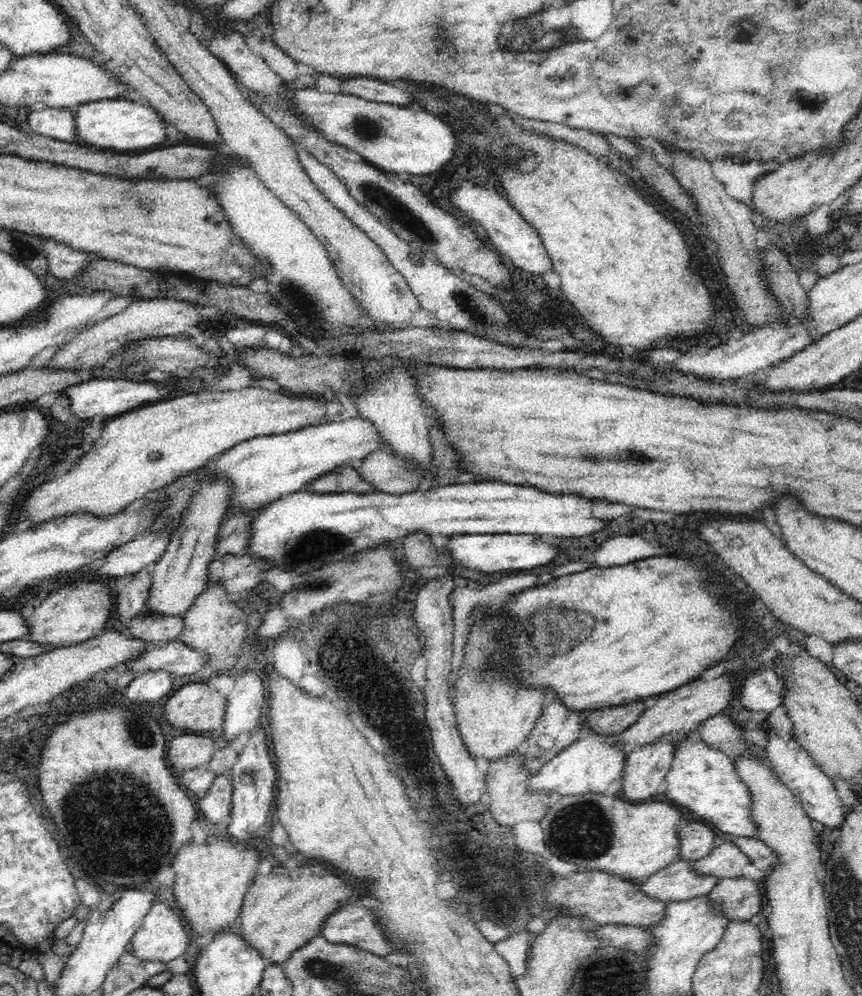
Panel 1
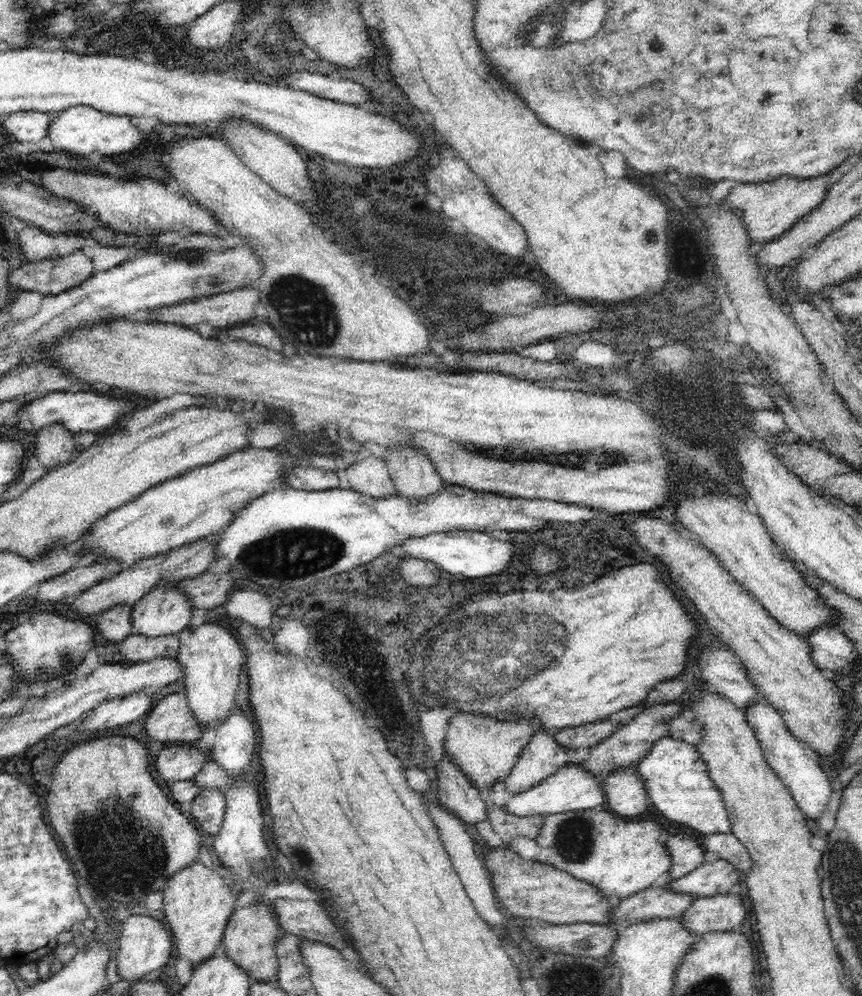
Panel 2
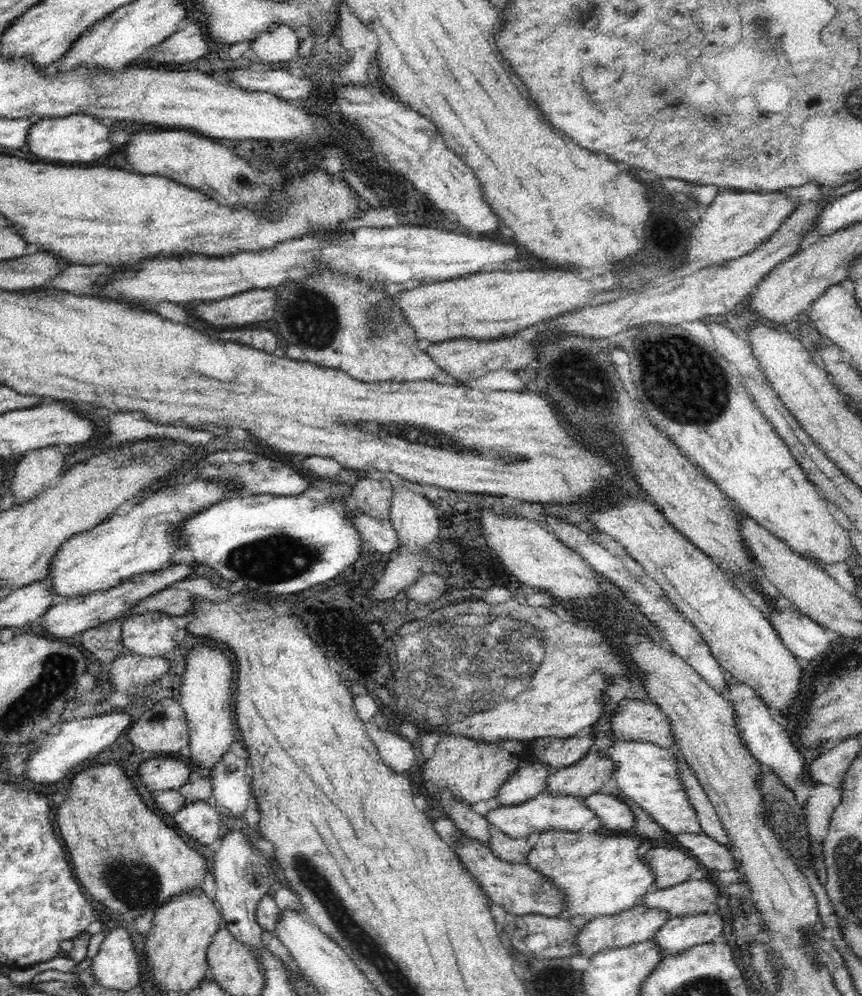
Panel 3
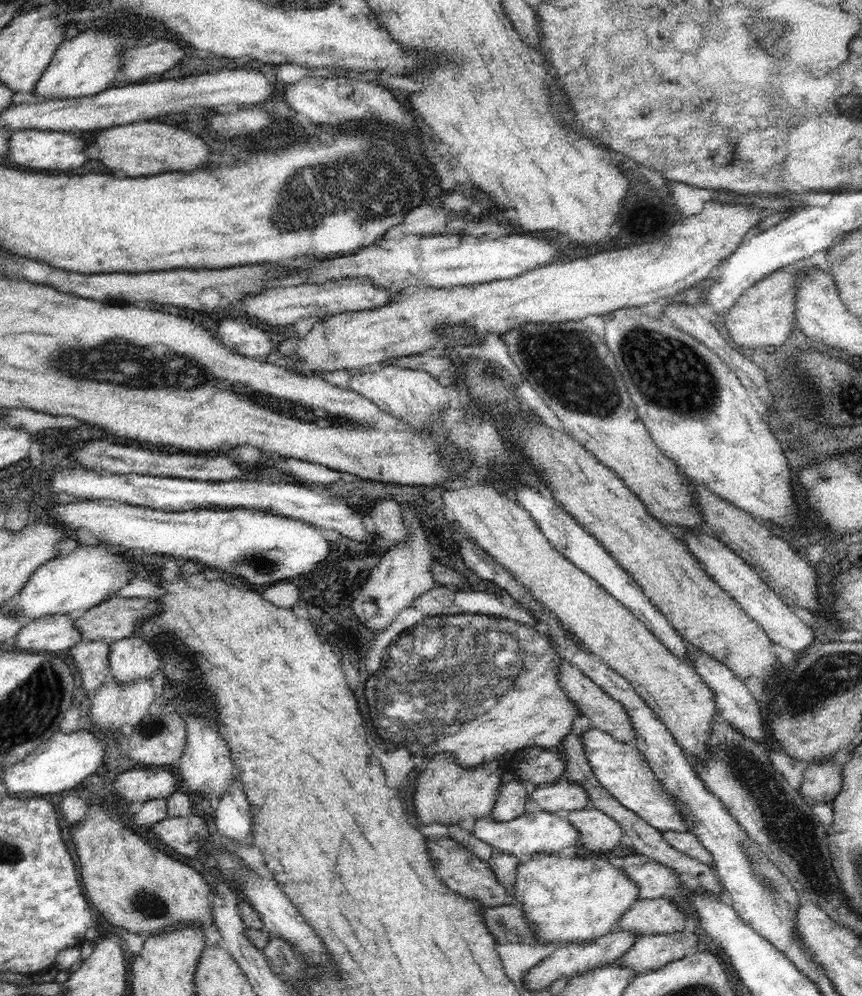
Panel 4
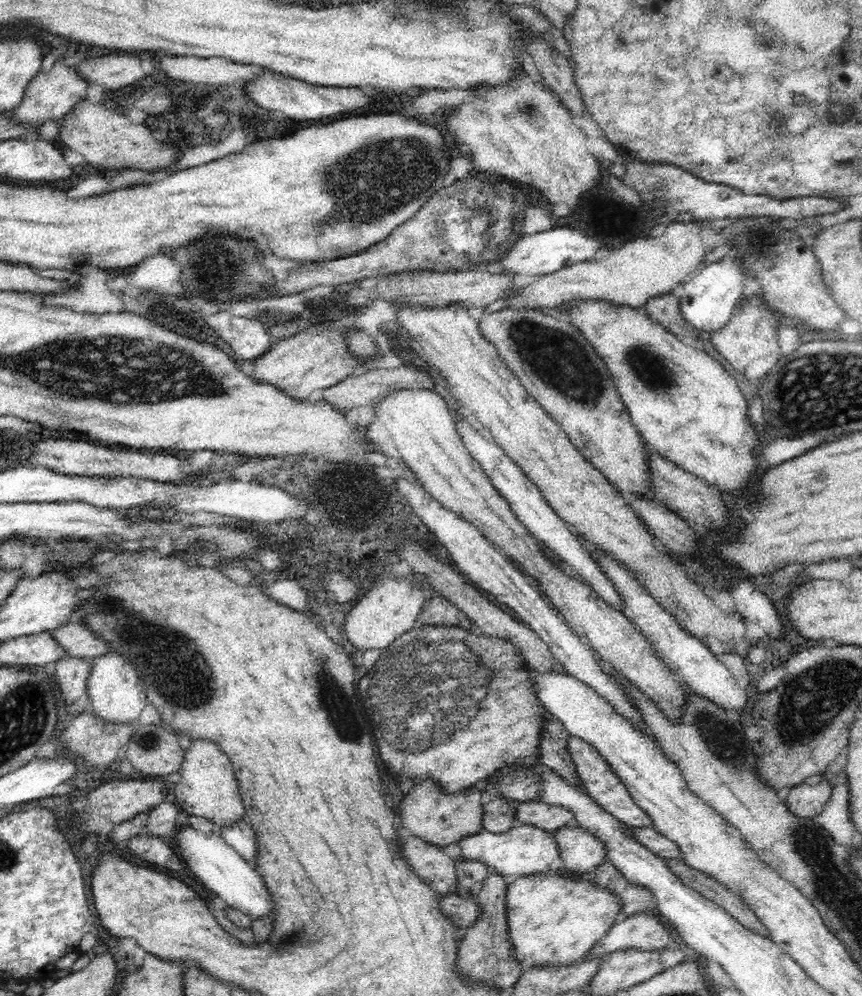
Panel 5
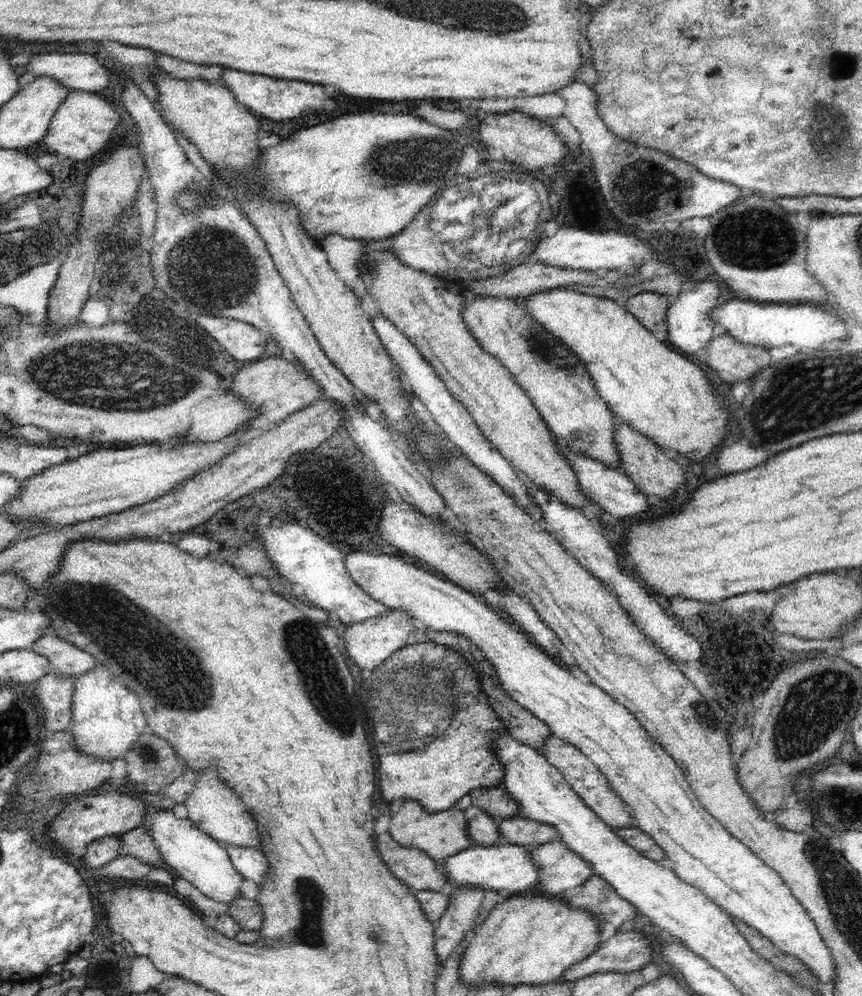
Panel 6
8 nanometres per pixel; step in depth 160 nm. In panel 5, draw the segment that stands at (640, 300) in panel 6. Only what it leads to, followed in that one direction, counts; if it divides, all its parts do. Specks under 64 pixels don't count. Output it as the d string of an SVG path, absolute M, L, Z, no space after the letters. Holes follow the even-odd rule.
M673 295L656 296L643 304L647 317L675 334L684 344L704 350L706 344L700 344L698 331L683 320L679 299ZM702 346L702 348L700 348Z

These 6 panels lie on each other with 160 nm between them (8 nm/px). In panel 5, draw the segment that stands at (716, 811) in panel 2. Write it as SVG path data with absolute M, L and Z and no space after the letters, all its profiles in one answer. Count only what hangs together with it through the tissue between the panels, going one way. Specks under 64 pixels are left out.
M569 736L567 749L570 760L576 766L578 779L584 783L585 793L598 806L601 806L606 812L617 818L618 821L628 826L634 826L635 828L653 827L651 816L648 816L648 813L644 812L635 803L635 800L631 797L631 793L624 786L624 782L616 777L616 773L612 771L611 765L607 763L607 760L603 759L603 756L591 744L588 744L582 737Z

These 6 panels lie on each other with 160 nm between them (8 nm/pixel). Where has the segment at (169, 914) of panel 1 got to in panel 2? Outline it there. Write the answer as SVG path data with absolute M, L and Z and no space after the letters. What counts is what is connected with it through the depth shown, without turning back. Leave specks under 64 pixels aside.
M136 910L134 914L124 920L124 927L120 927L119 939L116 941L116 974L124 980L136 980L142 978L149 972L163 968L172 958L172 947L174 946L170 929L152 918L152 916L140 916Z

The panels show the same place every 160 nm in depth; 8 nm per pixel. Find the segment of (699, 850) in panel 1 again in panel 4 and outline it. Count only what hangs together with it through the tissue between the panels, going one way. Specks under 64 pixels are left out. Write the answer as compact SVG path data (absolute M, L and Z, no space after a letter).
M633 854L621 858L623 872L626 872L639 888L637 900L652 900L660 896L674 896L678 892L680 874L669 866L647 856Z

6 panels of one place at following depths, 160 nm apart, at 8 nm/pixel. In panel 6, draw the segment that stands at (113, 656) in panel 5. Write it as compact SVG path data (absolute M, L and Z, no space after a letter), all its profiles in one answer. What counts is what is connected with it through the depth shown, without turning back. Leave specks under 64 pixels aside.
M102 666L77 677L73 698L69 729L79 750L87 752L88 756L99 757L99 760L122 760L140 734L146 732L147 722L136 692L126 688L118 676L112 676Z

